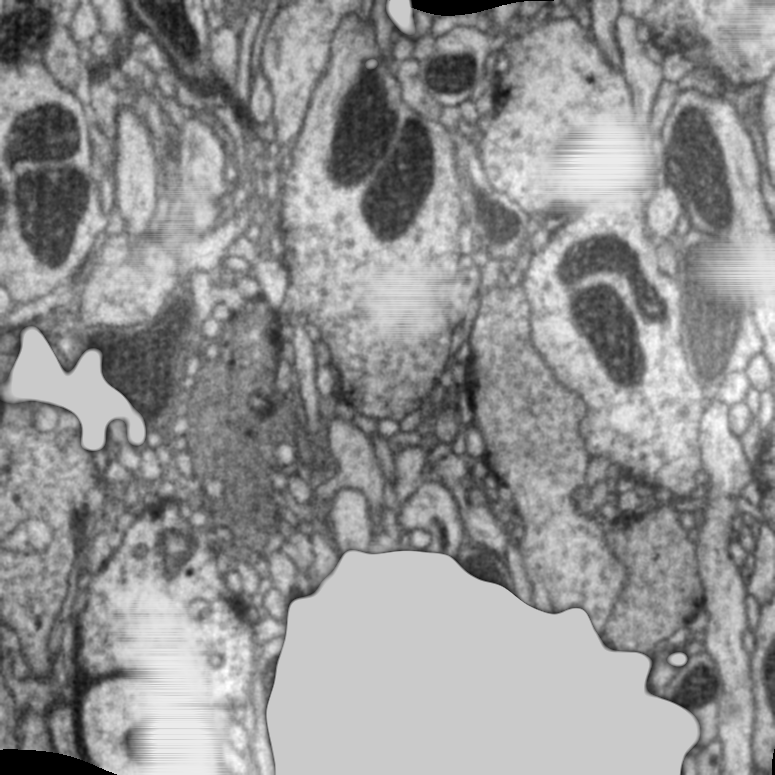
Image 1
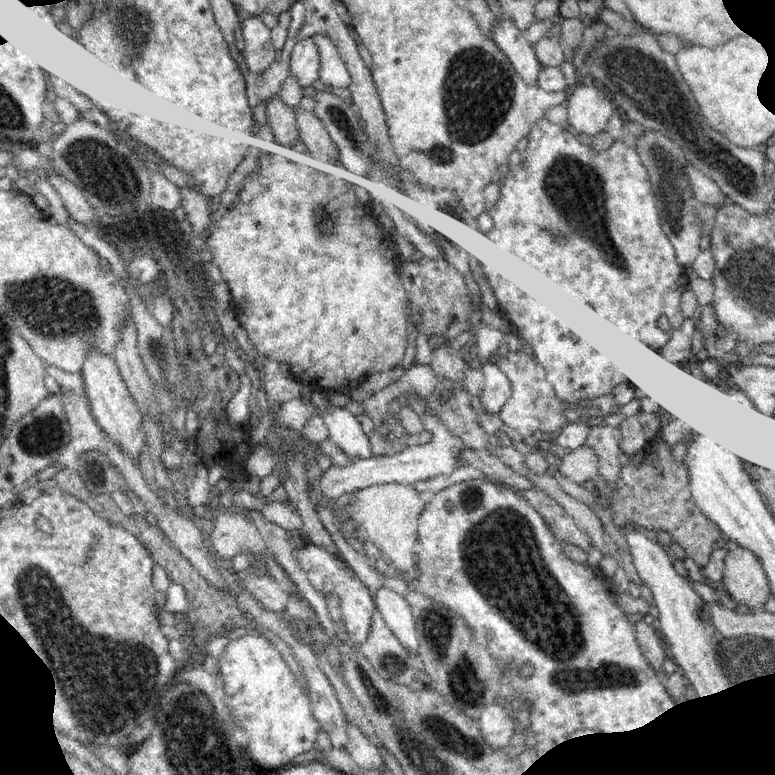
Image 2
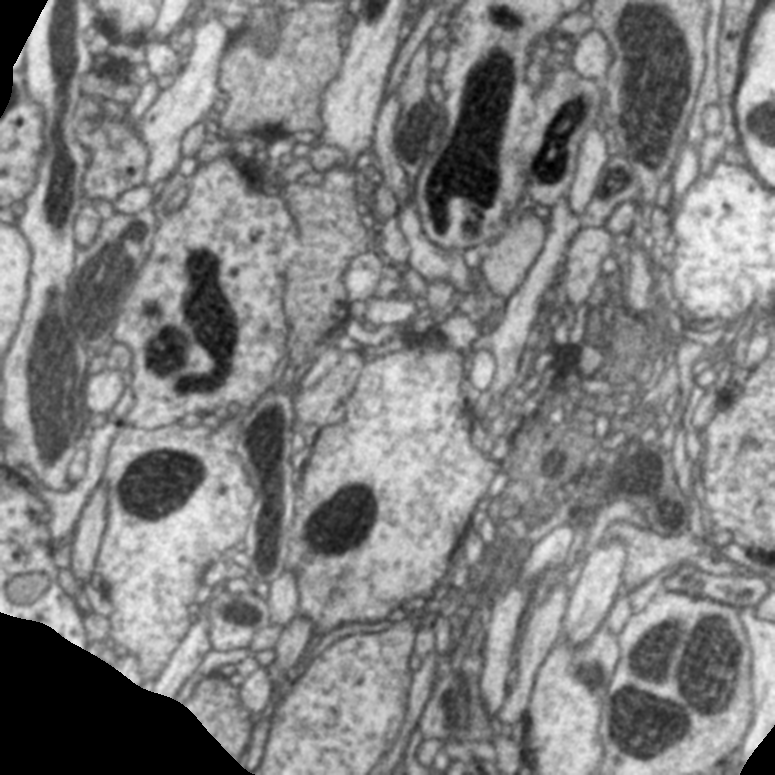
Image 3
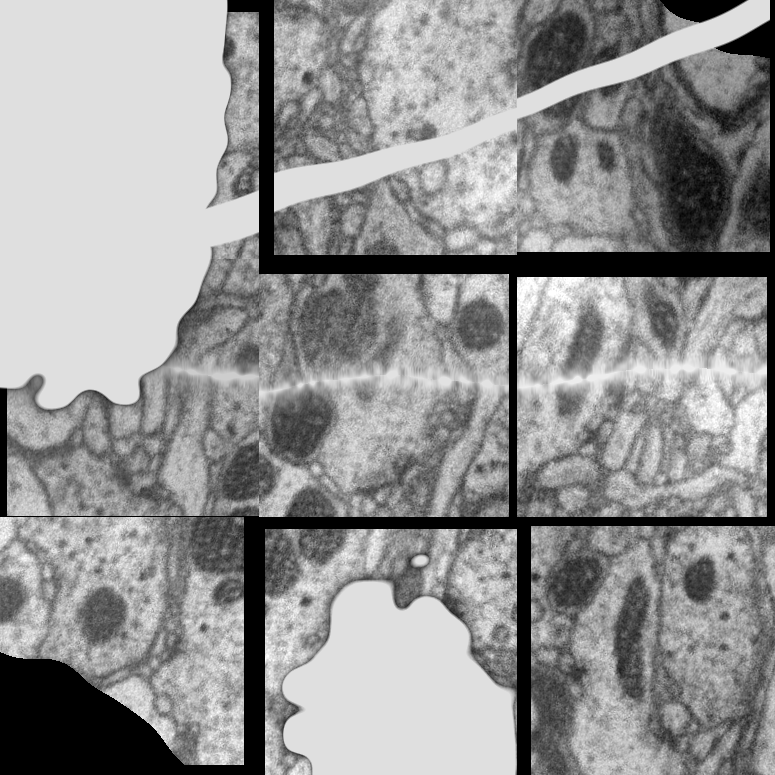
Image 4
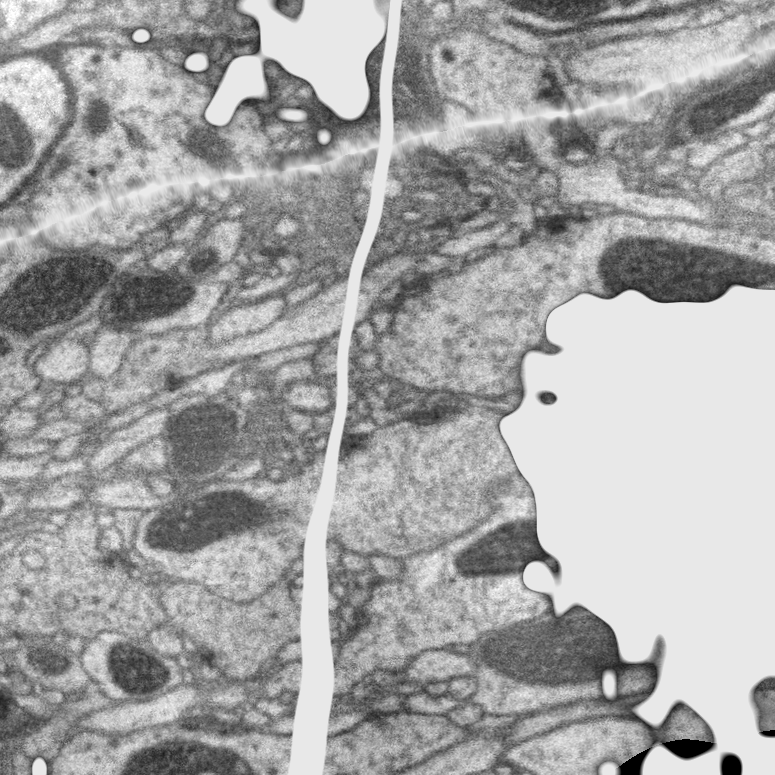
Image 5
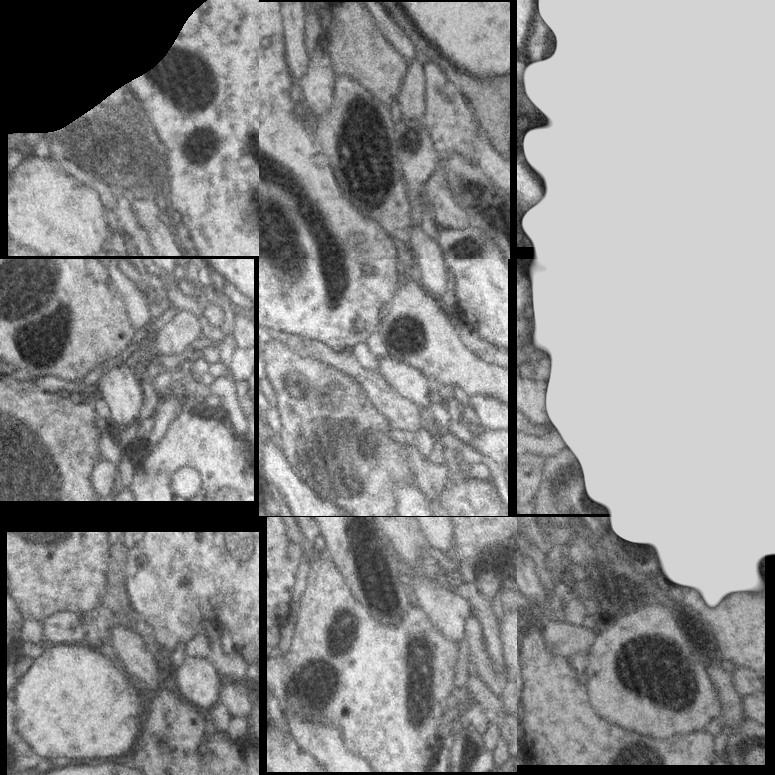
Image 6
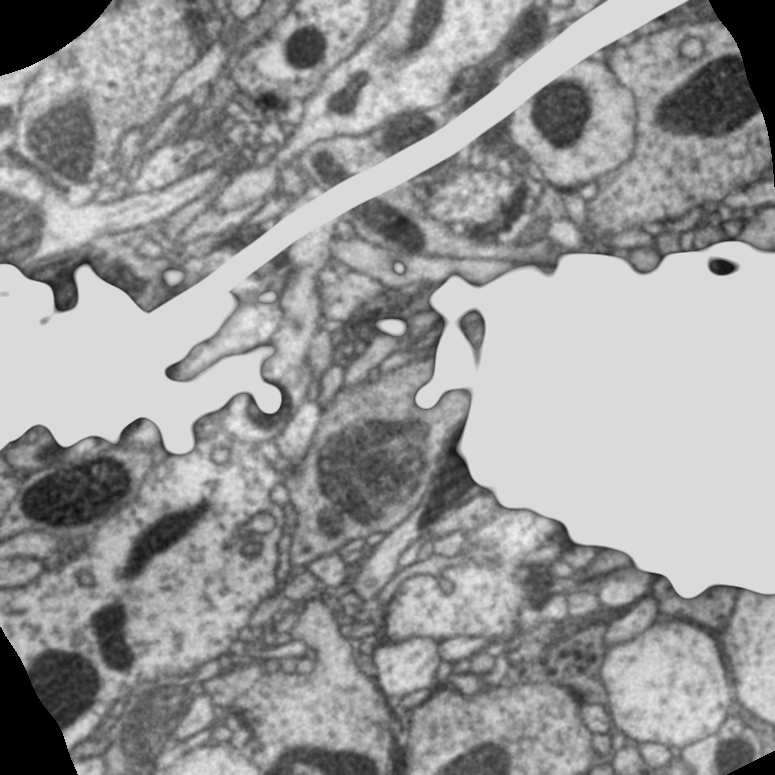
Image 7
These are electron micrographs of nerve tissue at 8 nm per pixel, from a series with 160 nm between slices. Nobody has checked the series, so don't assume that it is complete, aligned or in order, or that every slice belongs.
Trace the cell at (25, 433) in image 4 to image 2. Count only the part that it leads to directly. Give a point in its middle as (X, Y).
(745, 87)

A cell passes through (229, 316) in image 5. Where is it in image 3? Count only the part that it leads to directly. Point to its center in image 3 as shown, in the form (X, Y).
(507, 262)

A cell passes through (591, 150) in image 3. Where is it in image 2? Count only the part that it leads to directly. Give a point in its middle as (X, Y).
(393, 607)

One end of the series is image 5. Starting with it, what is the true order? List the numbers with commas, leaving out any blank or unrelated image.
5, 1, 3, 2, 6, 7, 4

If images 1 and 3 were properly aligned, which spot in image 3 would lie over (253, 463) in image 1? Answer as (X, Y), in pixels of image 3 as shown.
(585, 342)

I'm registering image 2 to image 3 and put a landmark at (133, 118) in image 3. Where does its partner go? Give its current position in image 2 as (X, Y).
(769, 308)

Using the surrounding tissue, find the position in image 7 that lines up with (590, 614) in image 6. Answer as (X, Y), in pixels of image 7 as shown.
(518, 182)

